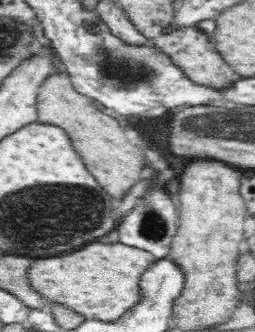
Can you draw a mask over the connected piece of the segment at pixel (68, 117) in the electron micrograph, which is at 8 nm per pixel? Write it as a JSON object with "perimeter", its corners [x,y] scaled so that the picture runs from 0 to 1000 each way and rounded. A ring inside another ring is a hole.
{"perimeter":[[[216,217],[196,223],[165,244],[141,286],[145,367],[180,377],[220,377],[239,383],[282,419],[290,449],[314,461],[337,509],[376,533],[376,545],[408,563],[416,581],[439,587],[439,599],[478,602],[529,557],[545,551],[565,527],[565,503],[576,503],[573,467],[565,449],[549,449],[549,425],[525,425],[486,407],[486,383],[463,373],[463,364],[431,364],[431,349],[392,334],[369,316],[369,298],[341,286],[306,280],[267,232],[267,220]]]}

